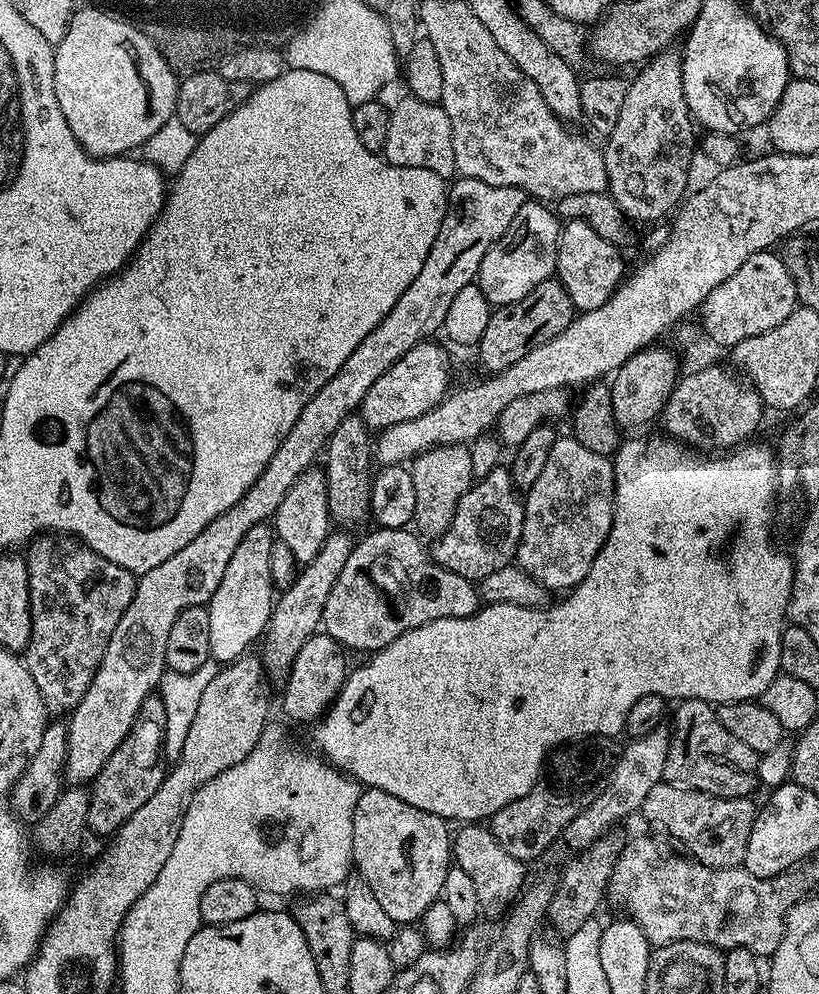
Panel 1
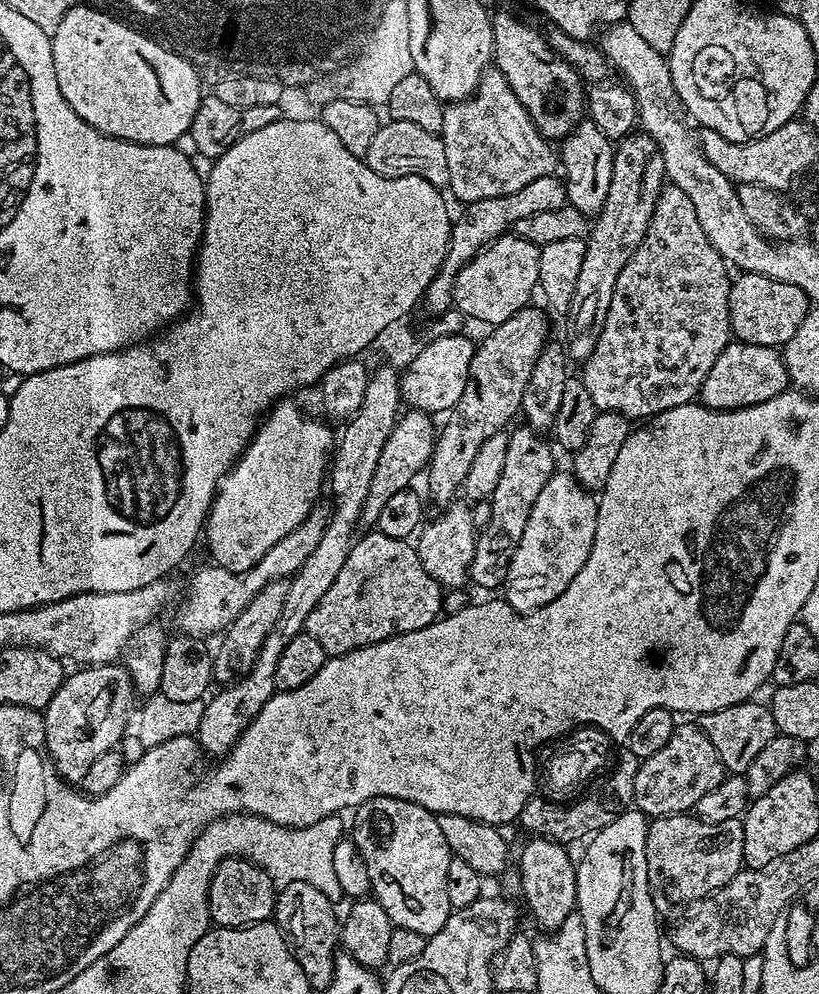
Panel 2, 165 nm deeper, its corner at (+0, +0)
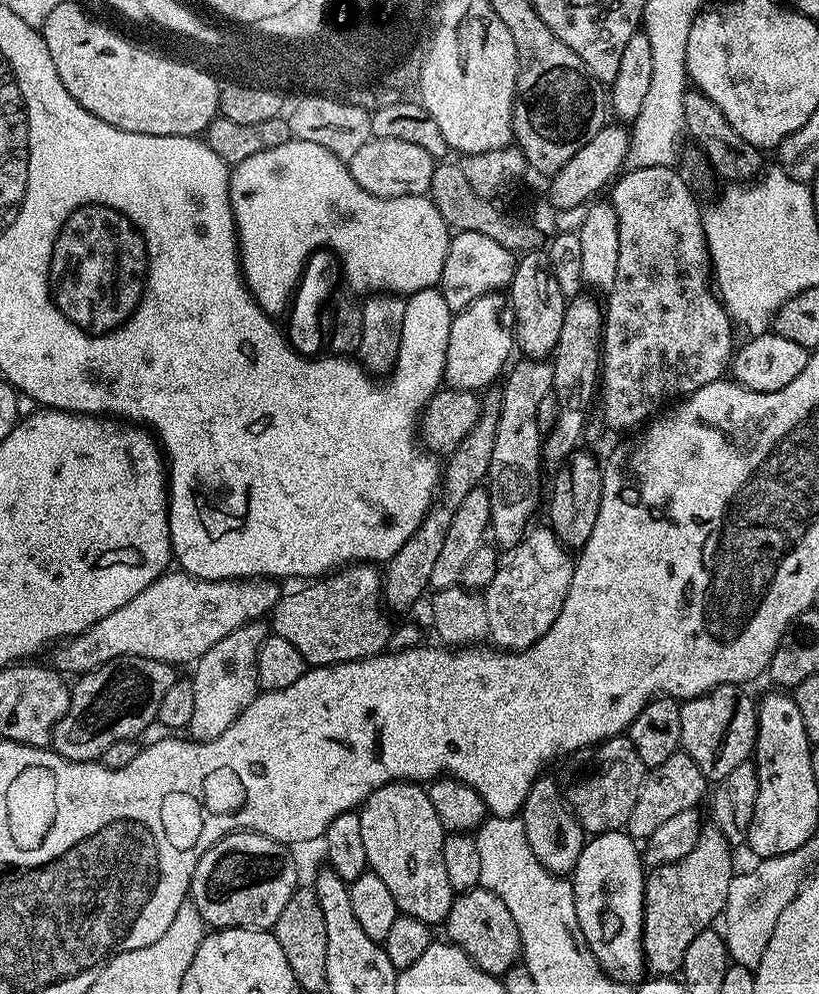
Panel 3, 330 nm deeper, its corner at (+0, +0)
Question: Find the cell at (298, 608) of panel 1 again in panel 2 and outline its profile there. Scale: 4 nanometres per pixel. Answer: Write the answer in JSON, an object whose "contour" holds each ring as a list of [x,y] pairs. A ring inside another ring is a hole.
{"contour":[[[415,410],[405,411],[397,419],[394,430],[390,430],[390,438],[386,438],[386,446],[382,446],[378,466],[374,466],[374,478],[370,478],[370,490],[366,494],[366,502],[360,515],[365,525],[379,525],[382,510],[388,507],[390,498],[394,498],[400,491],[409,491],[412,488],[412,479],[427,469],[438,435],[437,425],[432,425],[432,420],[433,417],[429,413]]]}

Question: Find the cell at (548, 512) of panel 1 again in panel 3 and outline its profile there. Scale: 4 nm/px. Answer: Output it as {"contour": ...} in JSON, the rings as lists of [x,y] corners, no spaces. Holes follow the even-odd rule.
{"contour":[[[533,527],[524,539],[507,553],[508,561],[497,570],[488,584],[488,589],[482,592],[488,619],[488,636],[491,643],[501,650],[522,652],[525,648],[534,646],[550,626],[554,626],[554,618],[562,610],[562,602],[566,602],[566,594],[570,590],[570,578],[574,556],[569,549],[560,543],[551,527]]]}

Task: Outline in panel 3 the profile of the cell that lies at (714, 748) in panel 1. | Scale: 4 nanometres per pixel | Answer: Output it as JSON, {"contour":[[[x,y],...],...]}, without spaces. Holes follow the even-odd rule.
{"contour":[[[678,750],[674,754],[670,754],[670,758],[666,758],[666,762],[662,762],[662,766],[657,768],[649,768],[644,773],[644,781],[638,790],[638,802],[634,806],[634,810],[630,814],[626,825],[626,831],[633,840],[637,842],[647,841],[650,834],[654,834],[654,830],[658,830],[658,826],[662,826],[662,822],[666,822],[673,814],[679,814],[682,810],[690,810],[699,805],[699,800],[705,799],[706,793],[709,791],[710,781],[702,774],[702,770],[698,770],[698,766],[694,762],[694,758],[690,758],[684,751]]]}

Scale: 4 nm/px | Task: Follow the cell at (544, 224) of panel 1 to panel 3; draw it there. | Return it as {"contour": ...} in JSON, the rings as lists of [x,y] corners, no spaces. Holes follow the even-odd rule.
{"contour":[[[456,232],[448,241],[446,266],[442,266],[442,278],[438,285],[442,298],[446,298],[446,306],[450,306],[455,314],[478,298],[499,293],[499,288],[507,289],[512,282],[516,261],[513,252],[506,250],[506,246],[498,246],[494,238],[486,238],[486,234]]]}

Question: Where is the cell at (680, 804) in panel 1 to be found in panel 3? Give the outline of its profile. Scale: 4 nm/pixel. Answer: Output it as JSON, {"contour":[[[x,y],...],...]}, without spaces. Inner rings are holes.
{"contour":[[[714,826],[701,827],[700,837],[694,846],[694,850],[690,850],[690,854],[686,854],[686,858],[682,858],[677,864],[663,864],[661,868],[652,868],[647,873],[644,882],[644,933],[642,934],[642,950],[644,951],[644,963],[649,973],[655,974],[660,978],[672,978],[677,975],[682,966],[682,958],[686,958],[686,949],[690,947],[690,942],[694,942],[694,938],[698,938],[698,934],[702,934],[702,930],[713,927],[721,919],[722,913],[727,906],[727,891],[730,888],[730,882],[734,875],[732,868],[732,852],[733,845],[728,843],[728,839],[722,834],[722,830],[718,830]]]}

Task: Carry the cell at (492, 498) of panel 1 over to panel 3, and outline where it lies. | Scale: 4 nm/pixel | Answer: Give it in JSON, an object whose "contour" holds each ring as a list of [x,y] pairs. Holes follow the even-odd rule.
{"contour":[[[518,360],[502,380],[504,390],[498,397],[500,417],[494,434],[494,454],[486,477],[492,519],[490,536],[503,550],[515,548],[524,539],[536,507],[542,504],[540,471],[545,471],[546,465],[542,459],[542,433],[538,430],[538,406],[542,398],[549,396],[554,382],[554,370],[548,360]]]}

